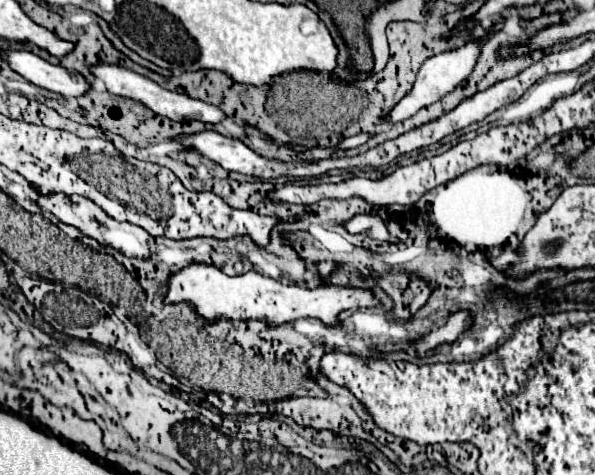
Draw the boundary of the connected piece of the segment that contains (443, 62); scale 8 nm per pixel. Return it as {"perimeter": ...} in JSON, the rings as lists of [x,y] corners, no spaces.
{"perimeter":[[[467,41],[467,43],[461,45],[461,47],[457,47],[457,49],[443,51],[443,53],[439,53],[439,55],[433,55],[431,59],[427,59],[427,61],[421,65],[421,71],[419,71],[419,75],[417,75],[417,81],[415,81],[413,89],[411,89],[411,91],[399,101],[399,105],[395,105],[393,111],[389,113],[389,121],[403,121],[403,119],[413,117],[421,107],[427,107],[427,105],[439,101],[443,95],[451,93],[461,81],[465,81],[465,79],[471,75],[473,67],[475,67],[475,63],[477,63],[477,59],[479,59],[479,55],[481,55],[481,47],[479,47],[477,41]]]}

